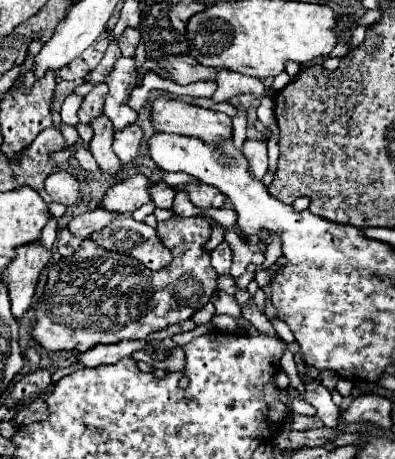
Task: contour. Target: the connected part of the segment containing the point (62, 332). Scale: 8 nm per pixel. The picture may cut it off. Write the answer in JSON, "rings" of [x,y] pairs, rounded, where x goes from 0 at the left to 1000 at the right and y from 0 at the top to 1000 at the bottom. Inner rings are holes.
{"rings":[[[438,473],[397,490],[397,508],[418,538],[438,551],[438,573],[418,590],[377,590],[357,569],[271,547],[241,534],[230,521],[205,529],[205,542],[180,560],[159,560],[144,577],[129,582],[114,638],[89,669],[89,712],[84,734],[119,760],[119,765],[225,765],[251,747],[301,747],[316,739],[367,739],[392,721],[413,721],[428,708],[458,704],[478,695],[499,673],[524,664],[524,656],[549,634],[544,608],[549,590],[529,573],[529,551],[509,547],[519,521],[534,512],[534,490],[514,473]]]}

